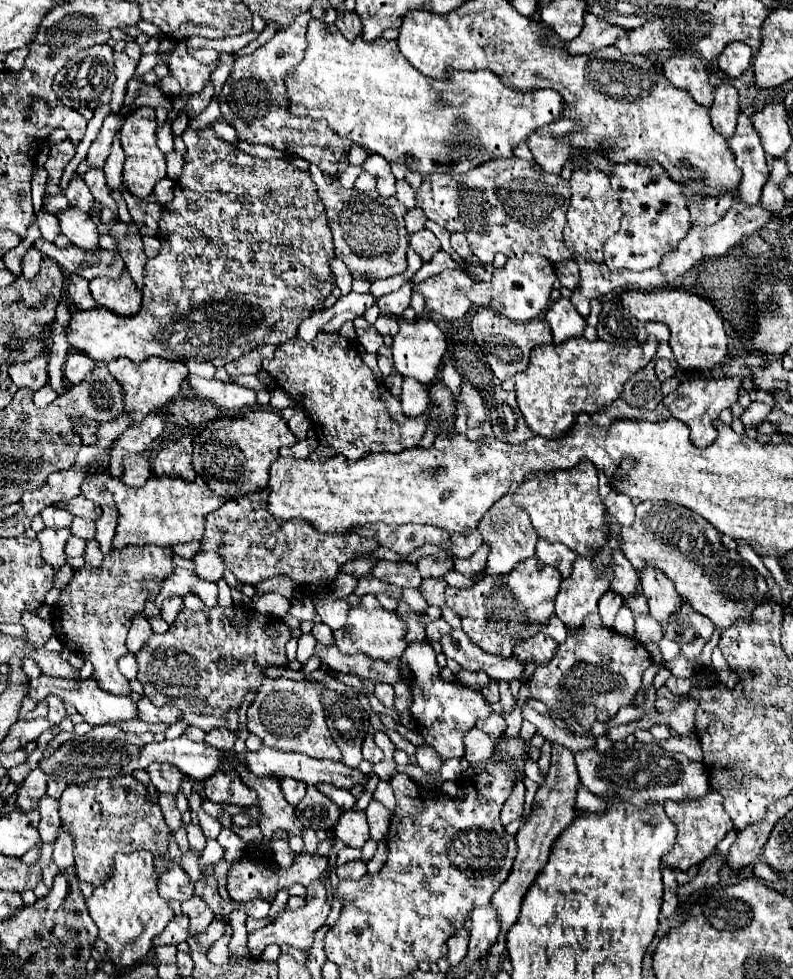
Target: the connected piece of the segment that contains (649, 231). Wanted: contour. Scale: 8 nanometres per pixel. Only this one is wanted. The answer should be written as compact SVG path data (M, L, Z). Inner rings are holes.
M659 162L649 164L615 164L611 166L611 188L615 190L621 208L621 230L603 244L603 256L607 268L643 272L657 268L667 252L679 246L679 240L689 232L689 198L683 194L683 184L671 180L667 170Z

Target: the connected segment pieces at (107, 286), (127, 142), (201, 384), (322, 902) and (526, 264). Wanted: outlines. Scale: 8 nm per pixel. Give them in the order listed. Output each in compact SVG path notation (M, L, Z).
M123 270L119 278L99 276L91 280L91 294L99 306L105 306L119 316L133 316L141 308L141 290L131 280L131 274Z
M135 108L127 114L127 120L119 132L121 148L125 152L125 164L123 164L123 186L127 192L131 192L137 198L147 198L153 192L153 186L157 180L165 176L165 154L155 144L155 112L151 108Z
M189 376L187 382L197 398L209 400L223 408L249 408L257 404L255 390L237 384L227 384L215 378L199 378L199 376Z
M319 878L315 880L309 888L307 888L307 900L305 900L305 906L301 910L283 910L281 916L267 924L265 928L261 930L255 930L247 936L247 948L249 948L249 956L251 958L257 958L261 960L261 952L265 950L265 946L269 944L277 944L277 946L283 946L283 944L289 944L289 946L295 946L299 950L309 950L311 944L313 944L313 934L323 926L325 918L329 916L331 912L331 904L329 904L329 894L327 894L327 886L325 886L325 878Z
M525 254L523 260L509 258L503 268L495 270L491 276L491 282L475 282L471 290L467 292L467 298L473 306L491 308L493 312L507 316L515 322L529 322L533 318L539 318L549 308L549 294L553 288L553 282L557 280L553 264L541 256L541 254Z

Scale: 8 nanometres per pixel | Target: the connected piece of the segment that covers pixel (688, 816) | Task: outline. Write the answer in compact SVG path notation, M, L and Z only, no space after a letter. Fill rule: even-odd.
M717 792L703 796L703 800L683 800L683 804L665 802L665 814L677 826L677 838L673 850L663 856L663 862L683 872L691 866L699 866L707 856L711 856L715 846L729 834L729 830L733 830L733 822L723 810L723 796Z

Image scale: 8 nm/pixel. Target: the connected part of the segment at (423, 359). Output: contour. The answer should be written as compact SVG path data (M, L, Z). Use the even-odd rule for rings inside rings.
M413 294L411 300L411 308L417 312L417 322L411 324L401 324L401 330L397 336L393 336L393 362L395 368L403 374L403 376L413 376L415 380L419 380L421 384L431 384L437 378L437 370L439 364L443 360L443 354L447 350L447 340L445 334L441 332L441 328L437 328L437 324L433 320L425 320L423 312L425 312L425 300L421 294Z

